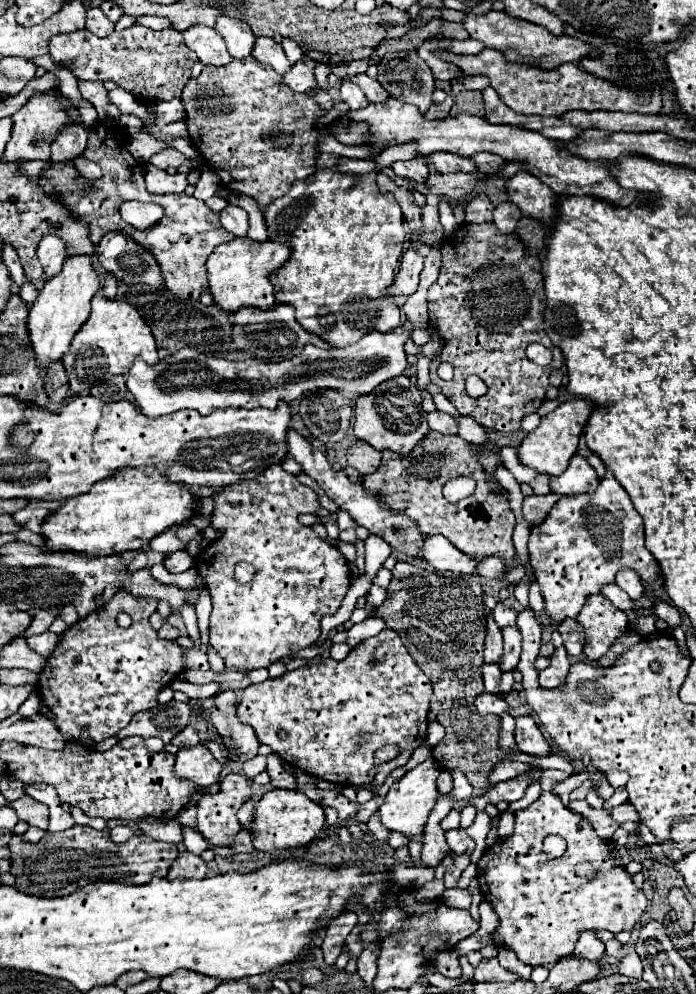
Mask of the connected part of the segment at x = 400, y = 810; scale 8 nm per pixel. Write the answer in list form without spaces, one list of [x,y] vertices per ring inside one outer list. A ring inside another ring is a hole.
[[[430,756],[426,758],[422,764],[418,764],[414,770],[408,770],[398,782],[394,782],[384,798],[384,804],[378,808],[380,814],[380,822],[388,828],[388,830],[396,830],[402,832],[406,836],[416,836],[424,832],[424,824],[428,820],[430,810],[434,808],[438,790],[436,790],[436,776],[440,774],[440,766],[436,764],[436,760]]]

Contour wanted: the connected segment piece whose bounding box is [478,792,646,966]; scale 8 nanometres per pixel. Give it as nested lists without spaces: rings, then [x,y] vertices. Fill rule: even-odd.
[[[542,792],[534,804],[518,810],[514,816],[514,834],[506,840],[496,840],[490,848],[486,848],[478,862],[478,882],[482,896],[498,914],[498,926],[494,930],[496,944],[514,950],[520,962],[538,966],[552,964],[560,956],[572,954],[582,930],[610,930],[614,934],[622,930],[634,930],[646,910],[646,896],[640,888],[634,886],[626,868],[616,864],[618,860],[612,856],[612,840],[602,840],[584,816],[566,808],[552,792]],[[548,834],[558,834],[568,842],[568,848],[560,858],[552,858],[542,850],[542,842]],[[584,860],[596,868],[594,878],[576,874],[576,864]]]

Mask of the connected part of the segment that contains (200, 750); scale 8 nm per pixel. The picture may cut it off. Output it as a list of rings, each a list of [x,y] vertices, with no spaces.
[[[198,744],[190,748],[180,748],[180,752],[176,754],[174,772],[176,776],[186,778],[200,788],[206,788],[218,782],[222,764],[210,754],[208,748]]]

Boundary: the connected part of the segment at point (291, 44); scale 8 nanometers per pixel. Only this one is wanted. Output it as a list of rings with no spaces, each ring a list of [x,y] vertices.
[[[284,38],[282,40],[282,48],[284,48],[284,54],[286,54],[286,58],[294,64],[294,62],[300,62],[302,58],[304,58],[304,52],[300,50],[300,46],[294,42],[294,40],[290,40],[290,38]]]

